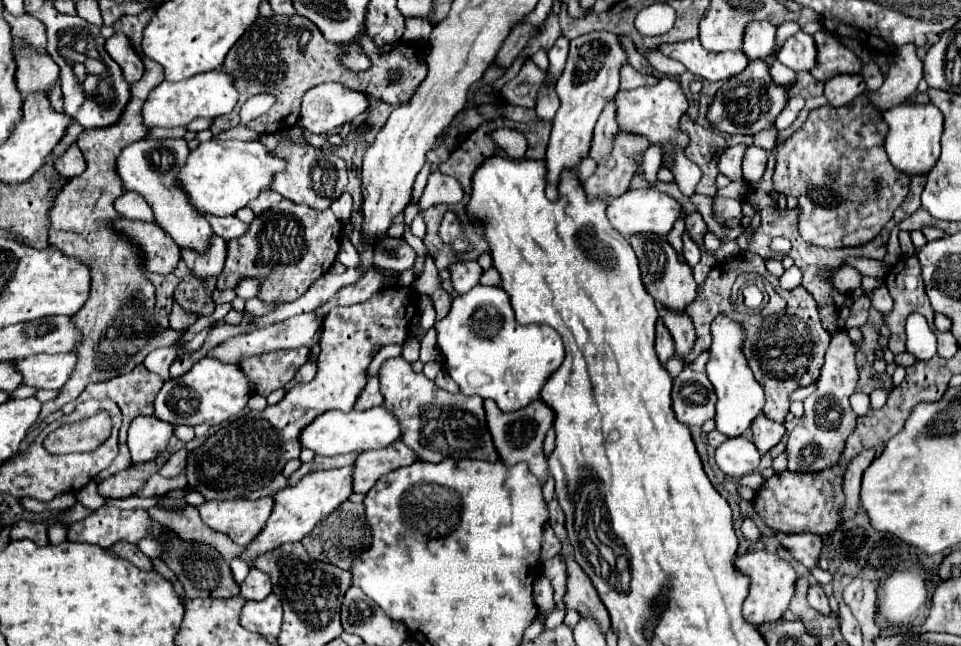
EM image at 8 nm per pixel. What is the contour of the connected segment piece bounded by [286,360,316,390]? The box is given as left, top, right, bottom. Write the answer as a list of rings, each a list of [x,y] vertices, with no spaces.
[[[308,360],[294,376],[294,380],[290,380],[290,384],[286,384],[286,390],[294,388],[296,384],[302,384],[302,382],[310,382],[316,376],[316,360]]]

